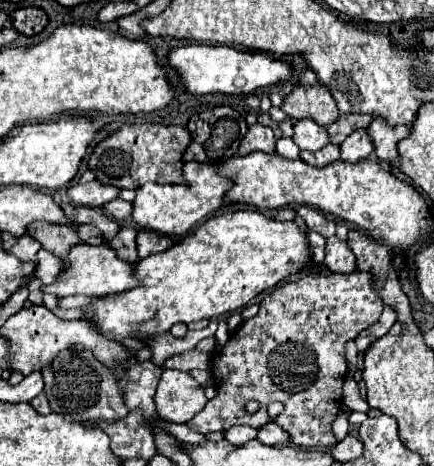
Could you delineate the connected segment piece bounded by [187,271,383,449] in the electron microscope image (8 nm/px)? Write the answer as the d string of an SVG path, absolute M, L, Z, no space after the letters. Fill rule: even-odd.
M363 271L353 273L331 273L331 275L305 275L297 281L289 281L273 289L263 297L259 313L243 321L231 335L221 351L215 351L211 357L211 373L215 379L217 395L207 401L205 409L199 411L187 425L199 433L227 431L235 425L249 425L261 429L269 419L267 405L281 401L285 405L283 413L275 419L291 435L291 443L305 449L323 449L337 443L331 423L333 417L343 407L341 387L345 381L347 361L345 361L345 341L355 339L363 329L377 323L383 311L383 301L371 289L371 275ZM247 401L257 401L257 413L245 411Z

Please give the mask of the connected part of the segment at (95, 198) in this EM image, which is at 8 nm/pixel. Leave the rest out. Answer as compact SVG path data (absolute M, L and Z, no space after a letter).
M99 181L91 183L79 183L67 189L67 197L75 205L87 205L87 207L101 207L107 201L113 201L119 197L119 189L111 185L101 185Z

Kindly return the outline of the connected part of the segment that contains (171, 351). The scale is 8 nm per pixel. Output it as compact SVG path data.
M211 319L211 323L209 323L205 329L201 329L201 331L189 331L189 333L187 333L185 337L181 337L181 339L173 337L171 333L163 333L163 335L149 337L149 339L147 339L147 337L141 337L141 341L149 343L149 347L151 347L151 351L153 351L153 359L151 359L151 361L161 367L165 359L169 359L169 357L175 355L175 353L183 353L183 351L193 349L201 339L213 337L215 331L217 331L217 319Z

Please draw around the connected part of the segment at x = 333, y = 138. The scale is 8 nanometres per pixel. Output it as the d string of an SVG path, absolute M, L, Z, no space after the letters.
M343 113L333 125L327 127L329 141L335 145L341 145L355 129L363 129L373 121L371 115L359 115L359 113Z

